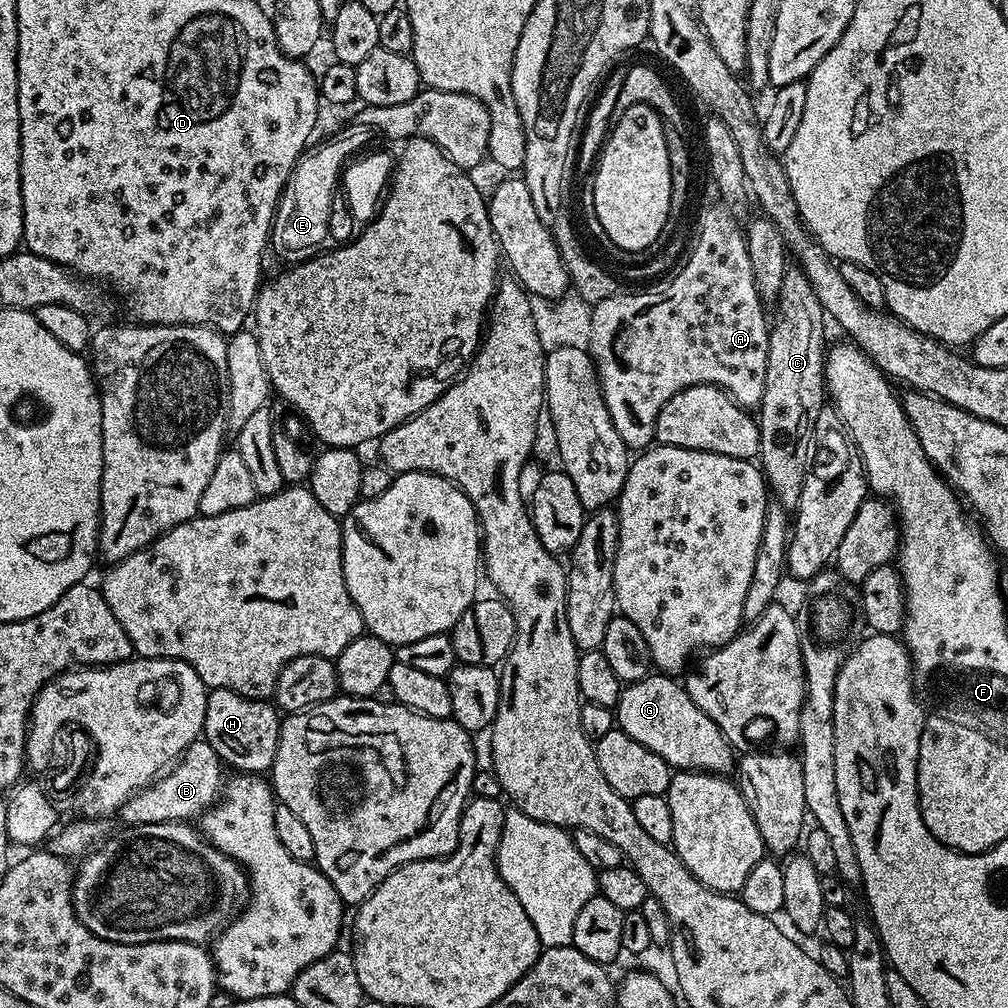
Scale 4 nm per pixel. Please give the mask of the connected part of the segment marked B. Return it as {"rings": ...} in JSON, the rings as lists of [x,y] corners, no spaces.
{"rings":[[[203,738],[196,740],[163,775],[127,800],[118,809],[118,817],[120,816],[122,823],[129,824],[133,829],[147,824],[195,821],[220,799],[226,783],[223,771],[225,772],[225,769],[220,756],[208,745],[208,741]]]}

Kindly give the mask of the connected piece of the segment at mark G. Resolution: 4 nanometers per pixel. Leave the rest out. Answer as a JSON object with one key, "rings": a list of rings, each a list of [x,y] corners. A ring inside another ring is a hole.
{"rings":[[[649,674],[641,680],[628,682],[620,689],[620,697],[614,709],[614,720],[621,732],[630,734],[634,742],[642,742],[646,750],[654,750],[658,758],[665,760],[673,770],[695,770],[728,774],[737,767],[738,756],[722,730],[690,698],[687,687],[679,679],[668,674]]]}

